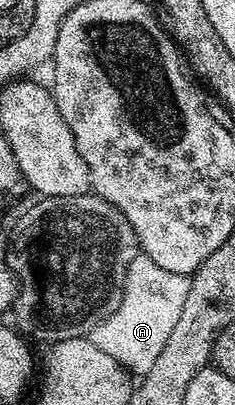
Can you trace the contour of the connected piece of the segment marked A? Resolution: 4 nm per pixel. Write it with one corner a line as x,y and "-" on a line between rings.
139,253
128,265
121,290
120,303
108,319
92,330
89,338
95,347
106,352
128,372
144,375
155,360
159,359
159,354
183,311
184,300
190,291
190,276
166,271
149,256

